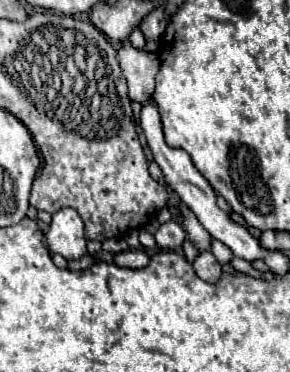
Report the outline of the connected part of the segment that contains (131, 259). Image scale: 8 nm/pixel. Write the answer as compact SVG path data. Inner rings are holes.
M126 250L120 254L114 254L114 264L124 268L144 268L148 262L150 258L144 250Z

